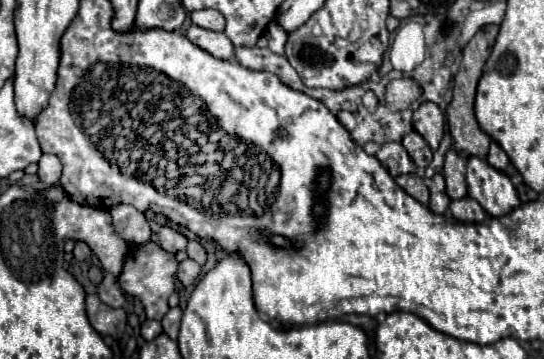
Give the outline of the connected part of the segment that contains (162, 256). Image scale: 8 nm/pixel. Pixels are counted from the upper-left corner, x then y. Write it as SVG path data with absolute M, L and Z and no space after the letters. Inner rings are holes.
M153 241L143 245L143 247L133 247L125 259L123 273L119 275L119 285L125 293L133 297L141 297L145 305L147 319L157 319L161 321L165 313L169 311L167 299L175 291L175 271L177 271L177 261L173 253L165 253L161 247L157 247Z

